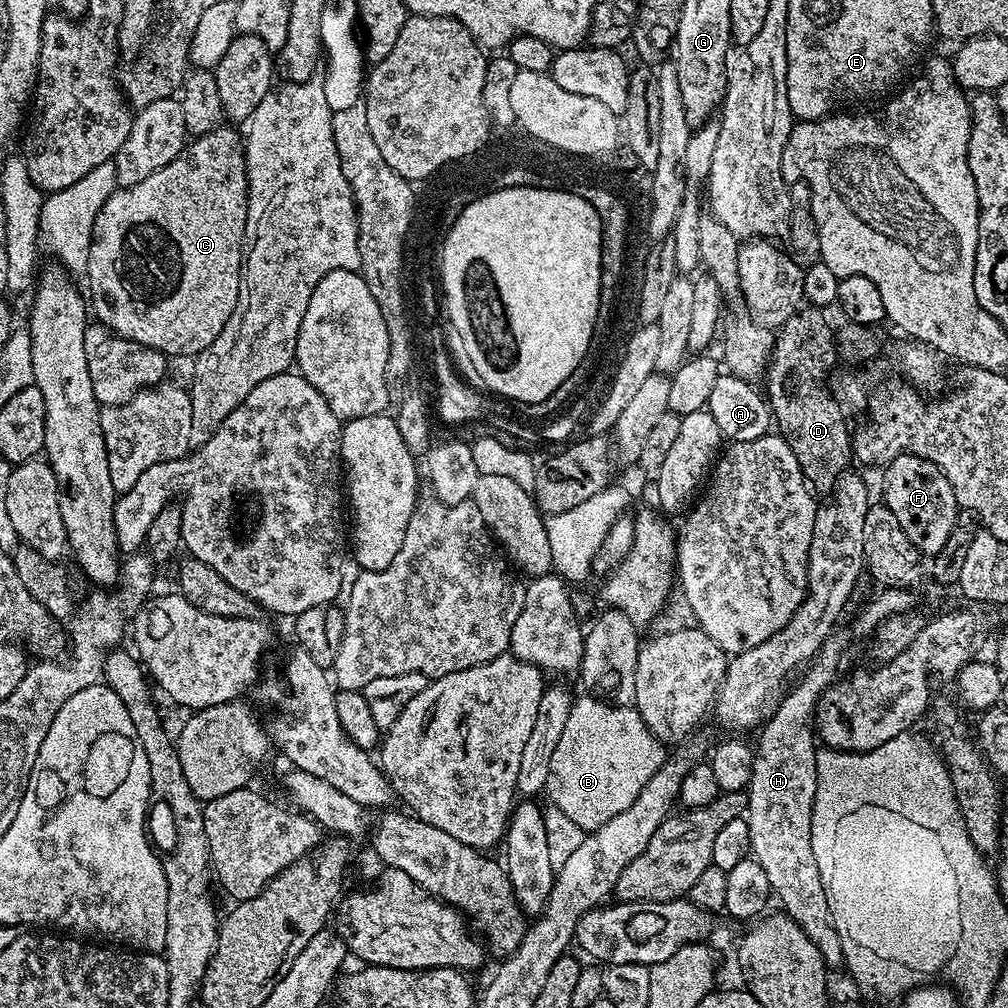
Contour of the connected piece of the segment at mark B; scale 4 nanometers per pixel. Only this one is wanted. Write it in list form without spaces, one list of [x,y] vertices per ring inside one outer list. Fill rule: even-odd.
[[[590,696],[577,697],[554,754],[551,755],[546,794],[550,796],[550,802],[562,810],[577,828],[593,832],[624,812],[638,798],[642,788],[663,766],[665,759],[665,745],[656,739],[633,705],[614,706]]]

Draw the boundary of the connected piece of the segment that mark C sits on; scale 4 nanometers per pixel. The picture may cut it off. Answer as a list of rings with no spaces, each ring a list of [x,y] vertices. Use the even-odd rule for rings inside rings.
[[[216,126],[203,136],[197,136],[187,145],[187,154],[181,154],[175,160],[171,160],[165,168],[142,178],[137,184],[117,187],[111,196],[108,196],[96,214],[96,220],[92,226],[92,245],[88,251],[88,292],[90,297],[90,308],[95,319],[105,329],[111,330],[115,335],[124,336],[133,340],[135,344],[145,344],[147,348],[156,348],[163,352],[165,357],[188,356],[195,357],[218,334],[222,334],[222,326],[230,318],[234,306],[238,302],[238,290],[240,289],[240,265],[242,263],[242,224],[228,213],[228,175],[232,172],[232,155],[239,153],[242,148],[242,140],[228,128]]]

